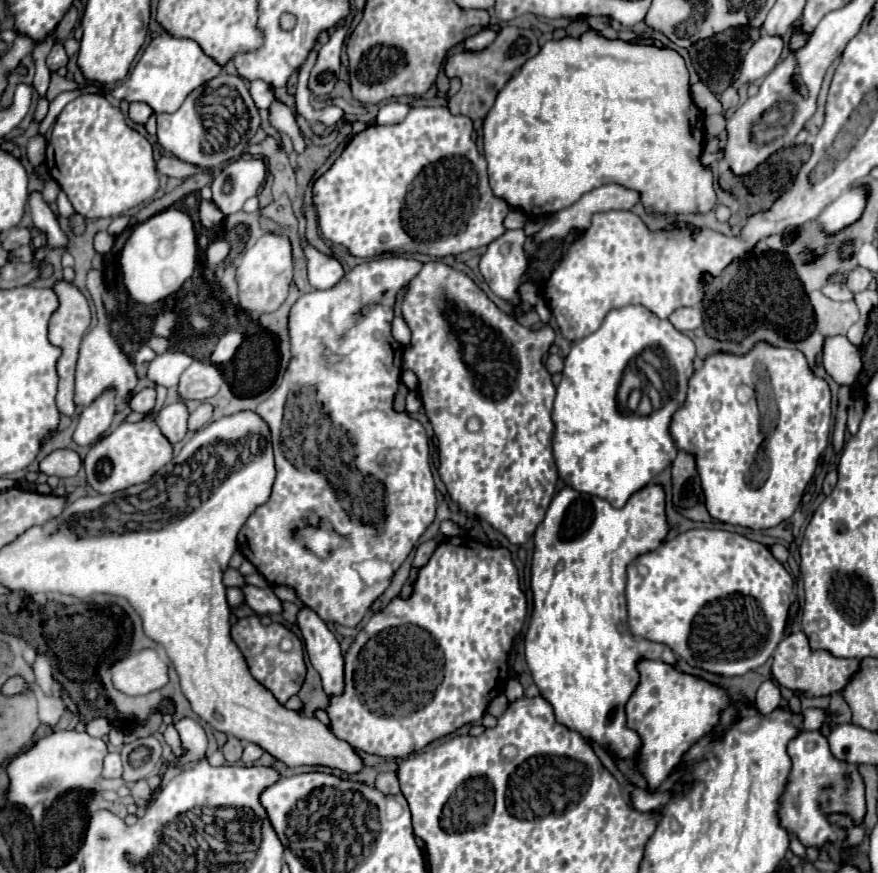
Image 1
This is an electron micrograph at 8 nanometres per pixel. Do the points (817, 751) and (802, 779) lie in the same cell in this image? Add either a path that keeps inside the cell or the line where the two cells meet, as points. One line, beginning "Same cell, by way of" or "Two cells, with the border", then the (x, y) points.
Same cell, by way of (809, 771)

